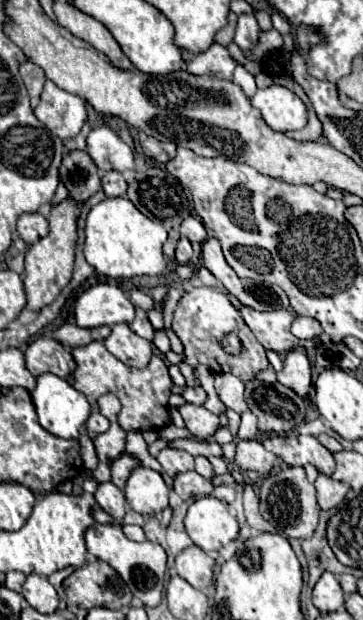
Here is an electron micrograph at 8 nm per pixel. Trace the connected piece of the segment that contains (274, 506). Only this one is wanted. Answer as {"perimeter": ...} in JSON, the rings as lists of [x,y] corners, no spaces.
{"perimeter":[[[286,467],[280,473],[266,477],[260,487],[260,515],[274,527],[276,533],[294,539],[310,539],[318,525],[320,507],[316,503],[316,489],[308,483],[302,467]]]}

